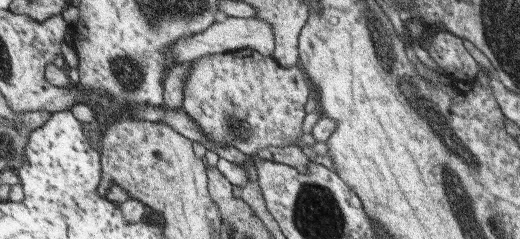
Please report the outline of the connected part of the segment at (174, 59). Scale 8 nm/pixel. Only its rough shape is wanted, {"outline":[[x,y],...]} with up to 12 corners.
{"outline":[[228,17],[173,45],[172,63],[251,49],[273,57],[274,32]]}

